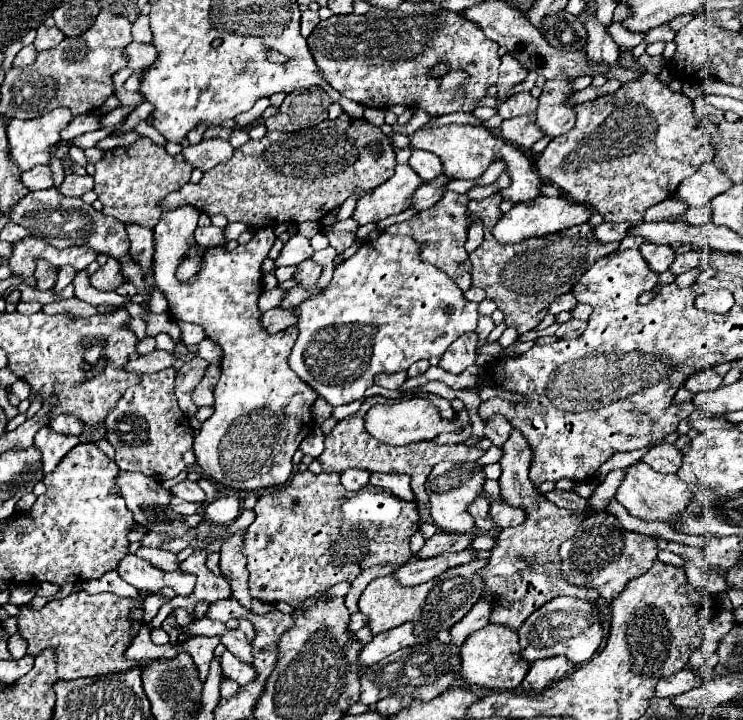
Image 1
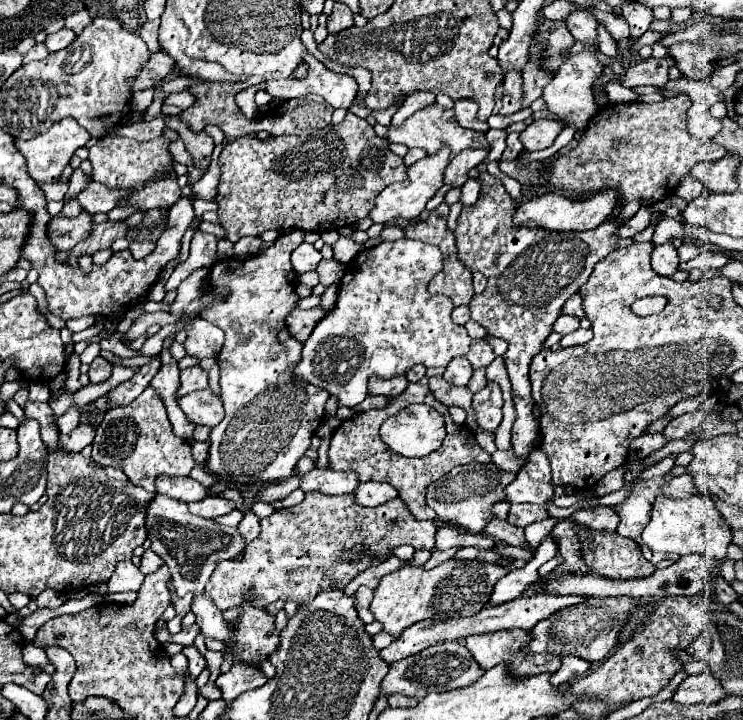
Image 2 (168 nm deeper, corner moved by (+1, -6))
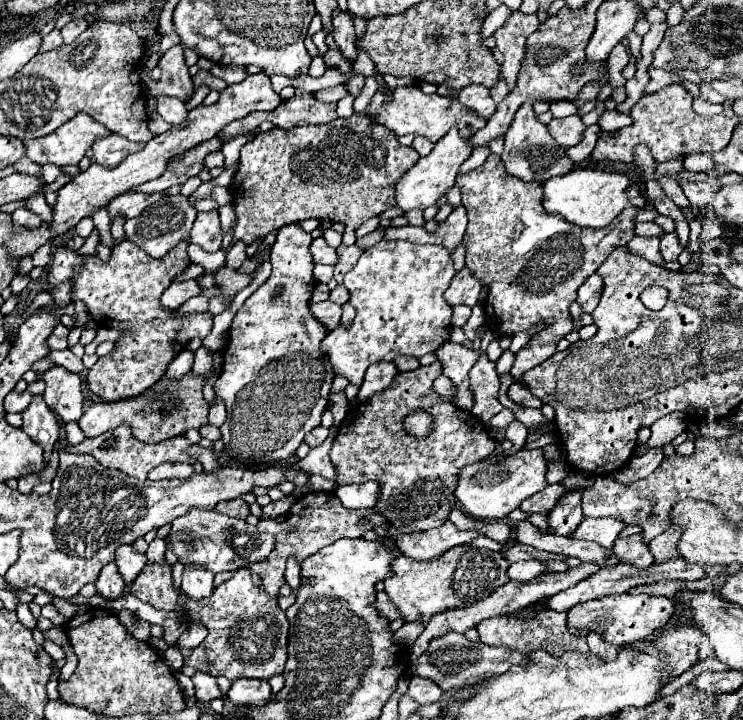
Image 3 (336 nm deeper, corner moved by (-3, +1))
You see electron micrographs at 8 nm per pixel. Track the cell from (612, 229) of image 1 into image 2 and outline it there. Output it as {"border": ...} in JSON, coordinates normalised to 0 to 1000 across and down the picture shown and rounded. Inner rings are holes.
{"border":[[[863,286],[863,292],[833,317],[833,328],[852,331],[857,322],[865,322],[873,314],[873,300],[876,300],[876,289],[873,286]]]}

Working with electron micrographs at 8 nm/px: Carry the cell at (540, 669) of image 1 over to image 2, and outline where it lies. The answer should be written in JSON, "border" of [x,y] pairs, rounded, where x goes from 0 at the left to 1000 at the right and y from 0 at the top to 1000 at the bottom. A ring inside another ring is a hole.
{"border":[[[758,911],[758,922],[755,928],[744,936],[744,950],[758,950],[760,944],[774,944],[782,942],[785,936],[790,936],[795,931],[795,919],[779,914],[779,911]]]}

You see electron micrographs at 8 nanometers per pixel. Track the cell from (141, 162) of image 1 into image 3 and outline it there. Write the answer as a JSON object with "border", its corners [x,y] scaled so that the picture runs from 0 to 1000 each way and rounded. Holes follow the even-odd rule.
{"border":[[[149,185],[144,190],[131,190],[131,196],[125,199],[125,213],[128,213],[125,221],[133,229],[152,232],[152,229],[160,229],[171,215],[184,213],[192,204],[195,204],[192,199],[182,199],[157,185]]]}

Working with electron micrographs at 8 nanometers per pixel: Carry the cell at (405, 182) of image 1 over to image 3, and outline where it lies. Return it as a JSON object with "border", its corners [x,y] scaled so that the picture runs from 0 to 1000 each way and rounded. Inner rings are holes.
{"border":[[[610,176],[594,196],[585,199],[583,210],[575,218],[567,218],[548,240],[540,243],[540,251],[534,251],[534,263],[532,263],[534,288],[542,293],[553,293],[553,290],[575,290],[577,285],[585,285],[588,276],[599,271],[604,260],[612,257],[615,235],[631,215],[634,215],[634,201],[629,199],[629,193],[618,190],[615,179]]]}

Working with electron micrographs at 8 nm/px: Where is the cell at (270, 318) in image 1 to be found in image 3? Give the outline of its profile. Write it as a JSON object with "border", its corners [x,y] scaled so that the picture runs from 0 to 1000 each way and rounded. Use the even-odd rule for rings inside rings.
{"border":[[[432,418],[432,421],[421,421],[419,424],[419,435],[427,446],[432,446],[432,451],[437,457],[451,457],[456,451],[459,443],[459,424],[451,424],[448,418]]]}

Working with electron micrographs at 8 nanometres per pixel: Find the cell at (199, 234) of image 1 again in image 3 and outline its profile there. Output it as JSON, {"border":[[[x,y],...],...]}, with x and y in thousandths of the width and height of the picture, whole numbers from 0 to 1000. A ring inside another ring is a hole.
{"border":[[[281,293],[281,296],[265,296],[261,313],[256,322],[256,336],[266,340],[273,349],[295,349],[297,346],[297,310],[295,310],[295,296]]]}

